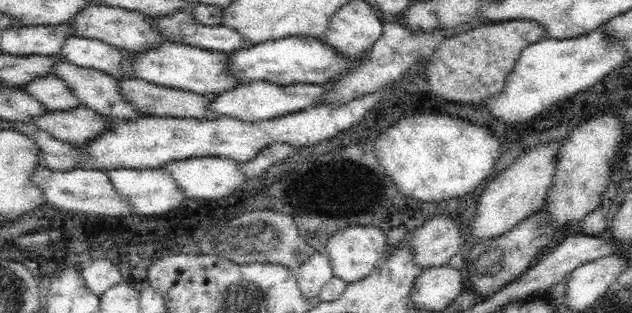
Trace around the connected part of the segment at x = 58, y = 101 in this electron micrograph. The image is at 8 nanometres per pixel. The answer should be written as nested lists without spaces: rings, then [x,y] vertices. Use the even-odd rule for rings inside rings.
[[[53,75],[33,78],[31,82],[23,84],[20,88],[40,104],[43,104],[43,107],[49,112],[67,111],[80,104],[75,95],[69,91],[69,87]]]

